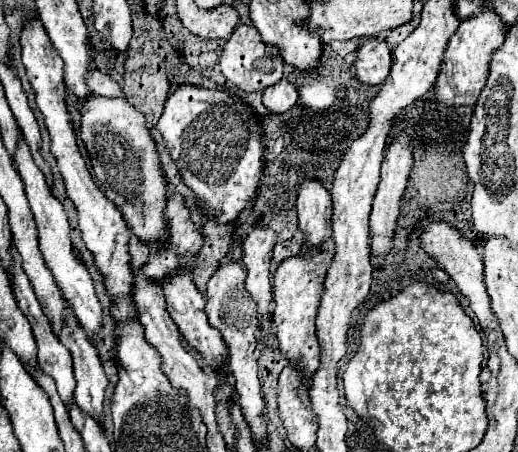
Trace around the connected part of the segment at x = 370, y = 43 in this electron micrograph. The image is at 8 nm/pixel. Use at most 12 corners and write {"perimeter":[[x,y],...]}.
{"perimeter":[[368,39],[356,53],[356,77],[384,83],[392,67],[390,45]]}

